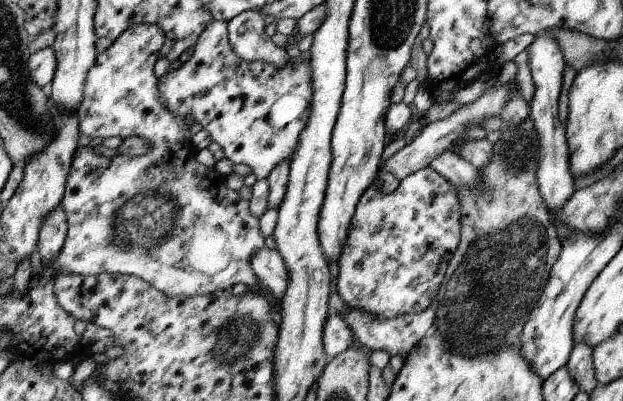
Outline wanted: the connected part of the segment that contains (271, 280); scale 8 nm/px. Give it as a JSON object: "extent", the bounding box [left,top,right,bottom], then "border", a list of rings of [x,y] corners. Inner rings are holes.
{"extent":[250,246,288,300],"border":[[[262,246],[251,256],[250,262],[262,288],[269,290],[269,296],[275,300],[282,297],[288,284],[288,271],[279,250]]]}

